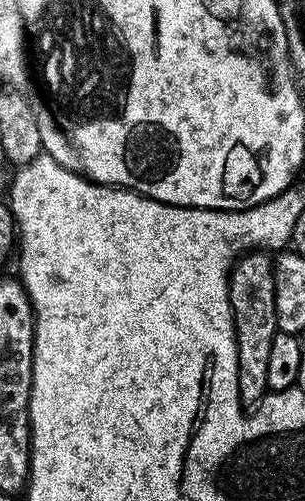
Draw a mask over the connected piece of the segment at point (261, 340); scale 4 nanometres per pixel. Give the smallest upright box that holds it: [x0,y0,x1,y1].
[229,252,279,404]

